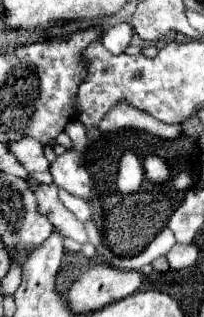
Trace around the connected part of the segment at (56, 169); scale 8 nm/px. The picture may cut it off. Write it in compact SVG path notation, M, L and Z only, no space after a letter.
M67 150L65 154L55 158L51 162L51 176L59 188L71 192L73 196L79 196L83 200L91 198L93 180L83 168L81 154L77 150Z

